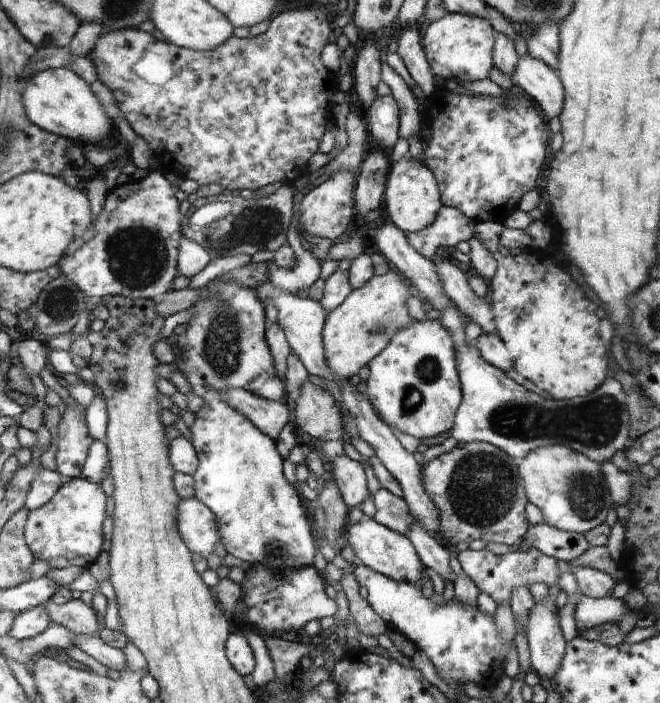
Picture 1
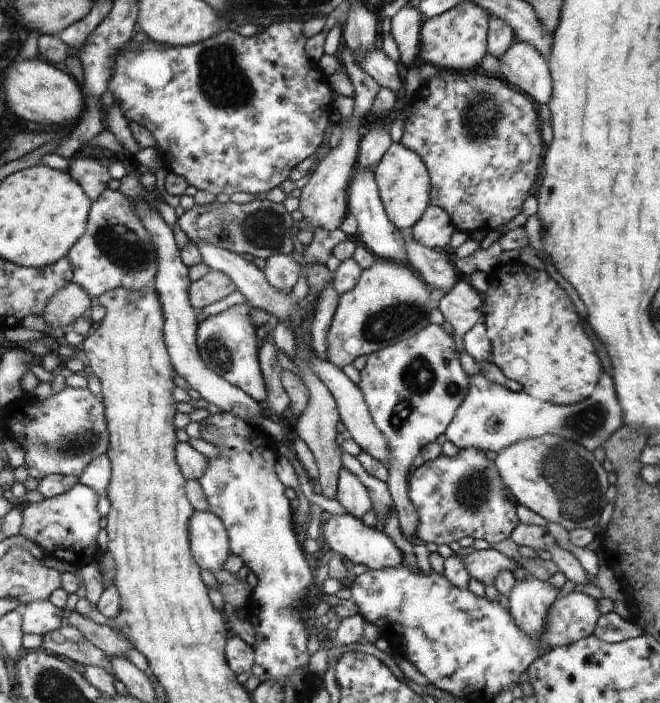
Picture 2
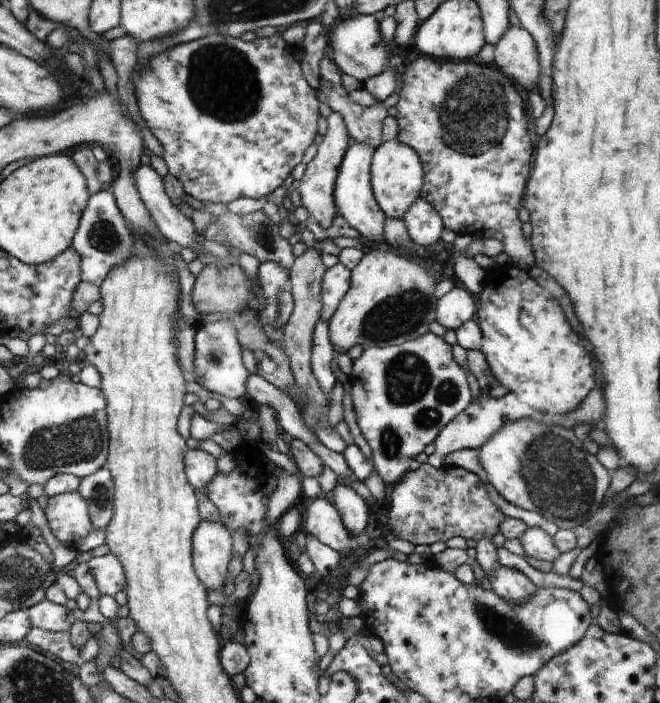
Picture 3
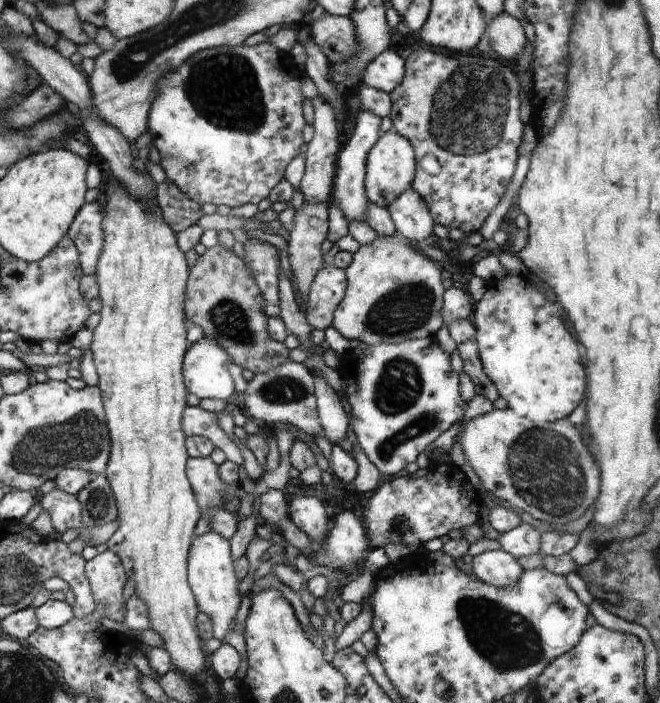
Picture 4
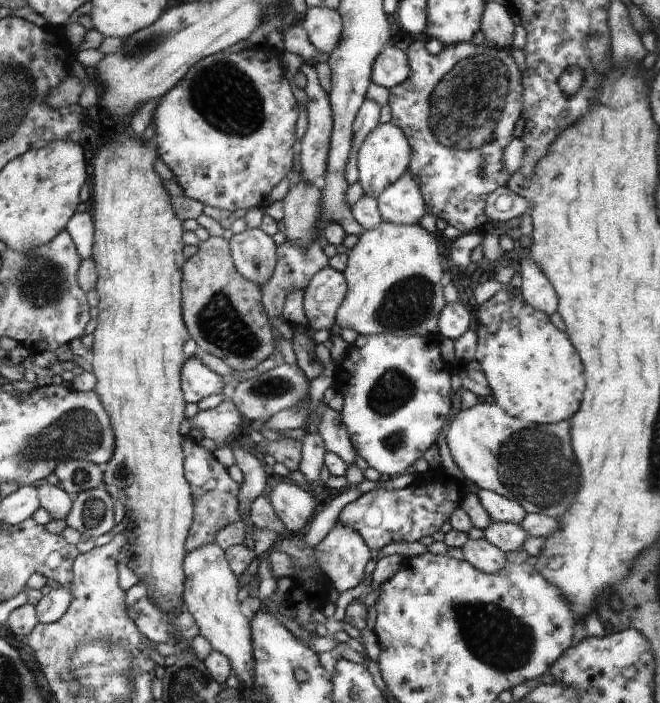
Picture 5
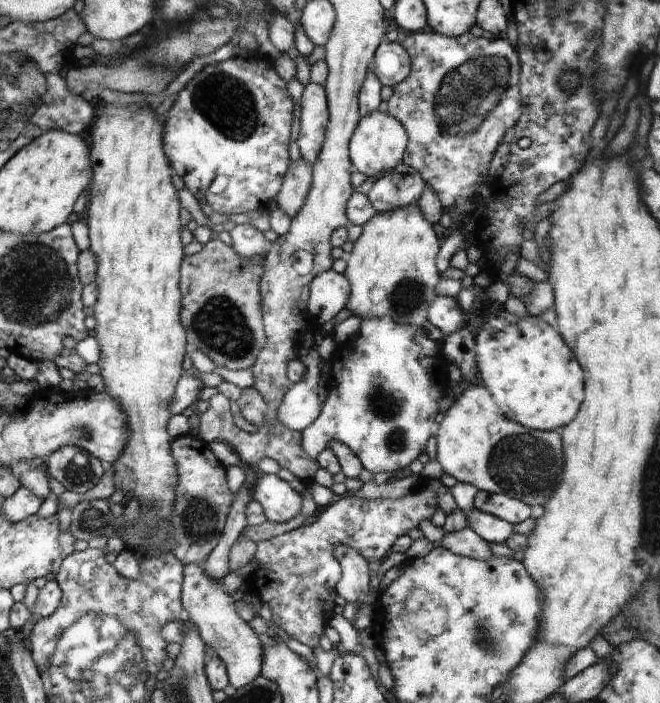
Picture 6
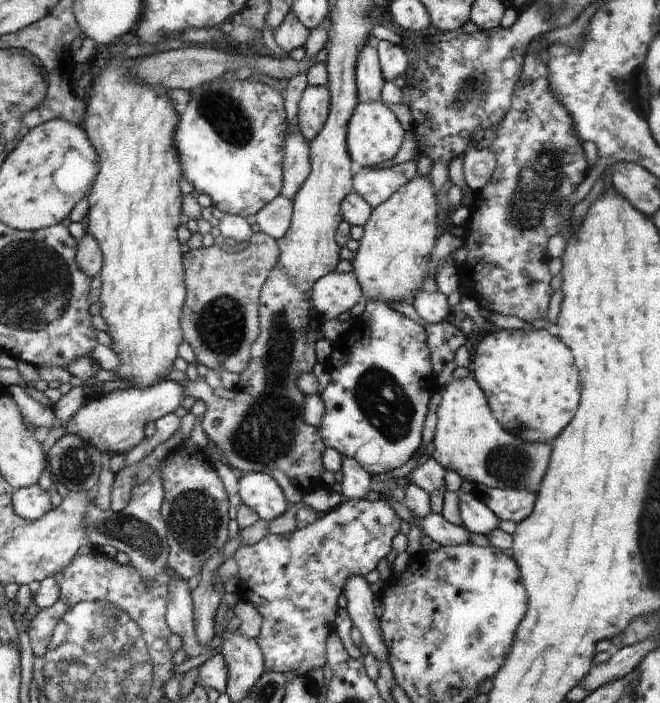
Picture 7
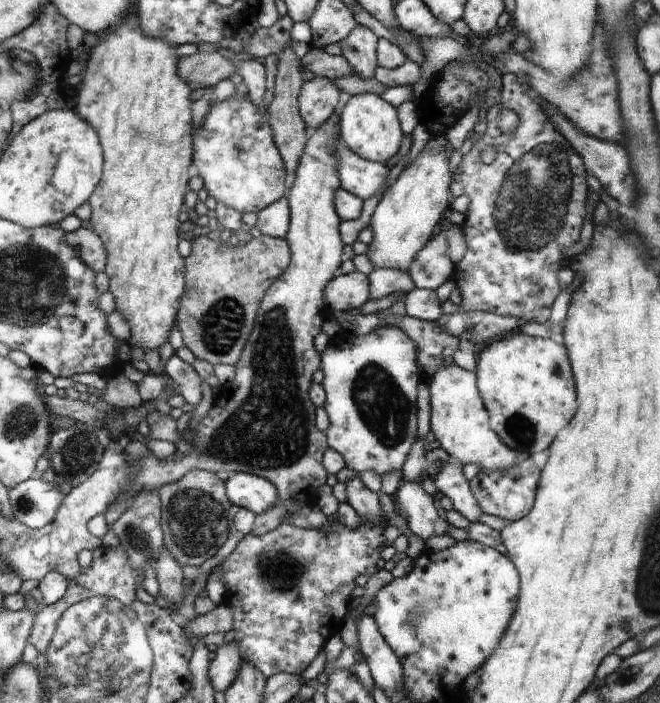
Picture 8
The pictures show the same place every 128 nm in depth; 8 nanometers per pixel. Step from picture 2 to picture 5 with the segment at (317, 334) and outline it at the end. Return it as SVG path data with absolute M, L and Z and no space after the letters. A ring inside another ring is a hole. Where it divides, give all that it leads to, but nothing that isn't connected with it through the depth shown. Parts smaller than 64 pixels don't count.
M324 405L322 416L317 424L317 431L325 443L325 450L340 455L347 465L353 464L357 452L350 440L348 429L342 422L341 412Z

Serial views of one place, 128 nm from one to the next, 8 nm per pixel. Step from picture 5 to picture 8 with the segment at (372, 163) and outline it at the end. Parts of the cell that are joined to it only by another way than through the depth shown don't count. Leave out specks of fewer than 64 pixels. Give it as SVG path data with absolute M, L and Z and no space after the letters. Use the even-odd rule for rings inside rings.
M374 93L348 96L339 110L338 120L342 142L354 151L354 154L377 163L385 164L388 158L395 156L404 138L396 116L396 108L392 108L389 102Z

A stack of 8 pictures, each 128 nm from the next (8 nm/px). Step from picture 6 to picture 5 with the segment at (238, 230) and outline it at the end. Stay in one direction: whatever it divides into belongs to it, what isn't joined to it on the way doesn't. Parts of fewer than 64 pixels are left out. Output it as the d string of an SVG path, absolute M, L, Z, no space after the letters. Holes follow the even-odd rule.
M247 227L243 232L233 234L229 245L233 262L250 282L261 288L270 280L277 263L277 245L271 236L259 228Z

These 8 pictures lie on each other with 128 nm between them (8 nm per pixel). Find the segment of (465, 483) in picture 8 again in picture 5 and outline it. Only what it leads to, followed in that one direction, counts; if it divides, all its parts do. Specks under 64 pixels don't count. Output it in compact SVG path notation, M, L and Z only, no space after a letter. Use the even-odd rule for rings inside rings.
M491 520L491 524L484 532L485 539L497 546L502 552L522 551L523 544L530 536L521 525L516 523L497 523Z

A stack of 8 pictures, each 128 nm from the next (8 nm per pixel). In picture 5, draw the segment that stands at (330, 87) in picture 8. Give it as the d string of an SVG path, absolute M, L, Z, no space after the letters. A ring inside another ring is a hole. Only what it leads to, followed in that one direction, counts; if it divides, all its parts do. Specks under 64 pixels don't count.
M302 64L299 71L304 72L307 78L306 87L303 88L306 92L307 112L308 112L308 128L306 128L305 136L300 140L300 168L302 168L300 178L304 183L313 184L316 178L324 178L328 170L328 158L330 141L332 140L332 103L328 102L328 94L322 90L316 69L310 64Z

